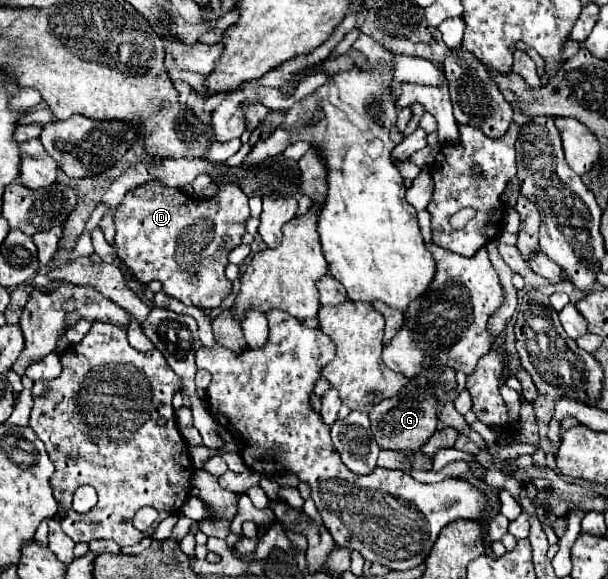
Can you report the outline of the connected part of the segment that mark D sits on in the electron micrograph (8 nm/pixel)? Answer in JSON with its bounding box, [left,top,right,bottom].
[115,183,249,311]

